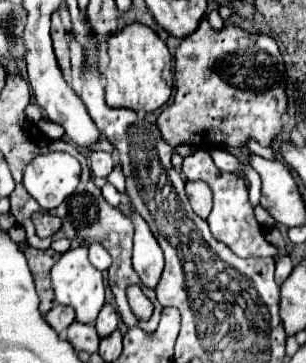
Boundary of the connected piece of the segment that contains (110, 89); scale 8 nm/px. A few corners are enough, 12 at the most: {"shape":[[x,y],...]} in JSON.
{"shape":[[129,24],[107,42],[109,108],[153,112],[173,88],[167,44]]}

